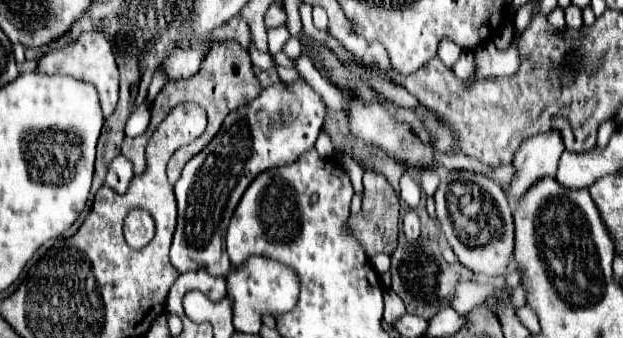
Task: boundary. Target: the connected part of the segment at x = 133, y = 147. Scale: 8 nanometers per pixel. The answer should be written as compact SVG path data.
M237 41L213 43L213 47L211 47L211 51L209 51L207 59L203 61L203 67L199 69L197 75L193 75L191 79L169 81L169 83L159 91L159 95L155 97L155 101L153 101L153 105L151 105L151 123L149 123L149 129L147 129L143 135L139 135L139 137L125 139L125 141L123 141L123 147L121 147L121 153L133 163L135 175L143 175L145 169L147 169L145 145L147 145L149 139L151 139L151 135L155 133L155 129L159 127L159 123L161 123L161 121L169 115L169 111L171 111L175 105L179 105L179 103L191 101L191 103L201 105L201 107L205 109L205 113L207 113L207 121L209 121L209 123L207 123L207 129L205 129L205 133L203 133L201 137L197 137L193 143L189 143L189 145L185 145L185 147L181 147L181 149L177 149L177 151L173 153L173 157L171 157L171 161L169 161L169 169L167 169L169 183L173 185L173 183L179 179L185 163L187 163L191 157L195 157L195 155L213 139L213 135L215 135L215 133L219 131L219 127L223 125L223 119L225 119L231 111L235 111L237 107L247 105L249 101L253 101L253 99L259 95L259 91L261 91L261 85L259 85L257 77L253 75L249 51L243 49Z

